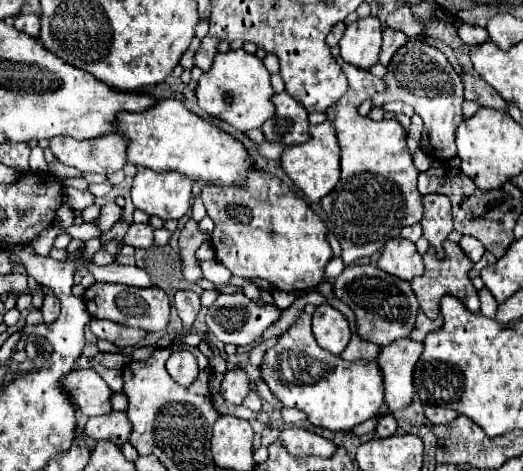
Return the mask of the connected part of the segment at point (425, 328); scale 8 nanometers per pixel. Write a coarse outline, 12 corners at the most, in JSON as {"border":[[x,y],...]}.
{"border":[[421,311],[417,313],[415,329],[411,339],[423,341],[427,333],[443,325],[443,317],[427,319]]}

